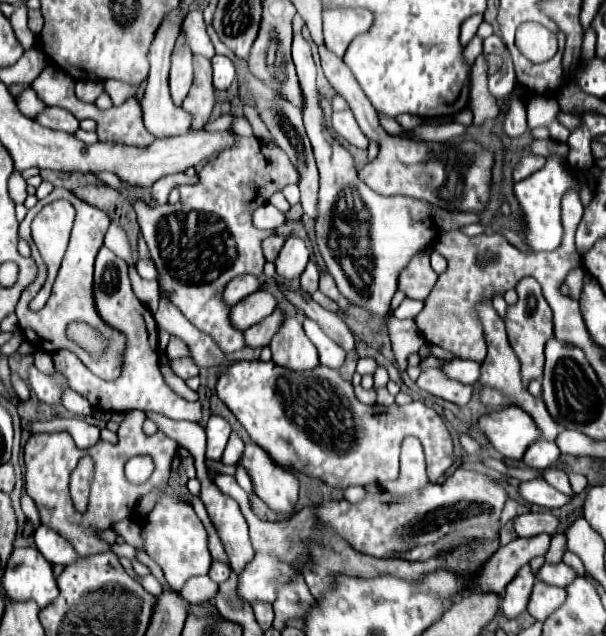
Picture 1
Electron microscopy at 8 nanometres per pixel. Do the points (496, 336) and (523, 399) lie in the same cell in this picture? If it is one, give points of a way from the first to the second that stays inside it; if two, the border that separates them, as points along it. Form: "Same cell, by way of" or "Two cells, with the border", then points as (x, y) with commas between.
Same cell, by way of (511, 378)

